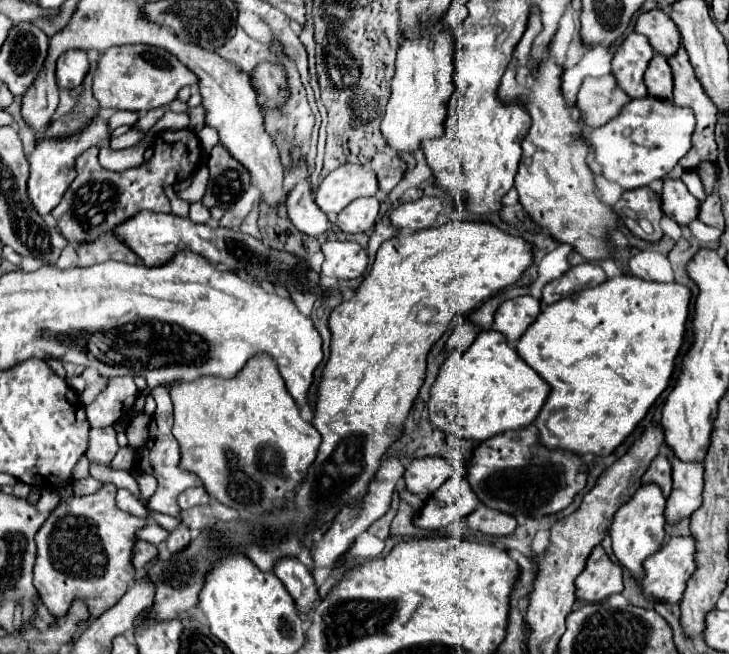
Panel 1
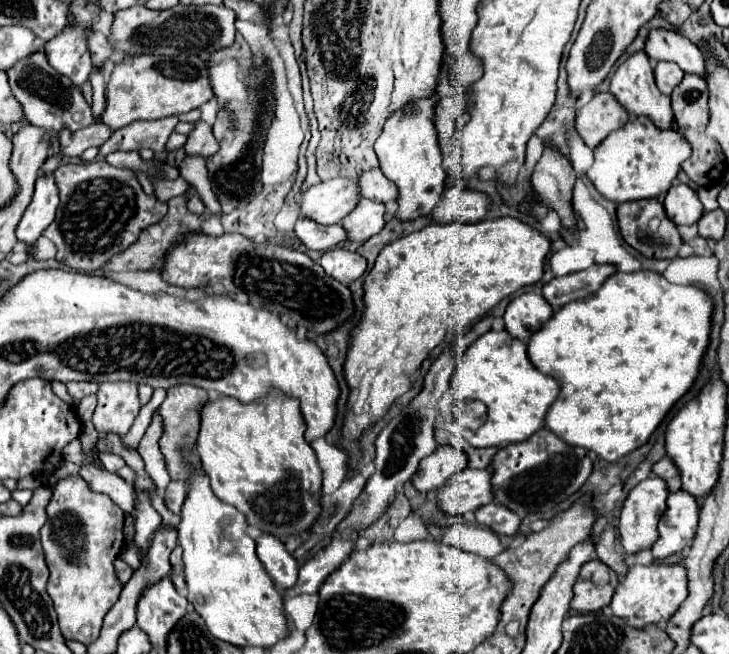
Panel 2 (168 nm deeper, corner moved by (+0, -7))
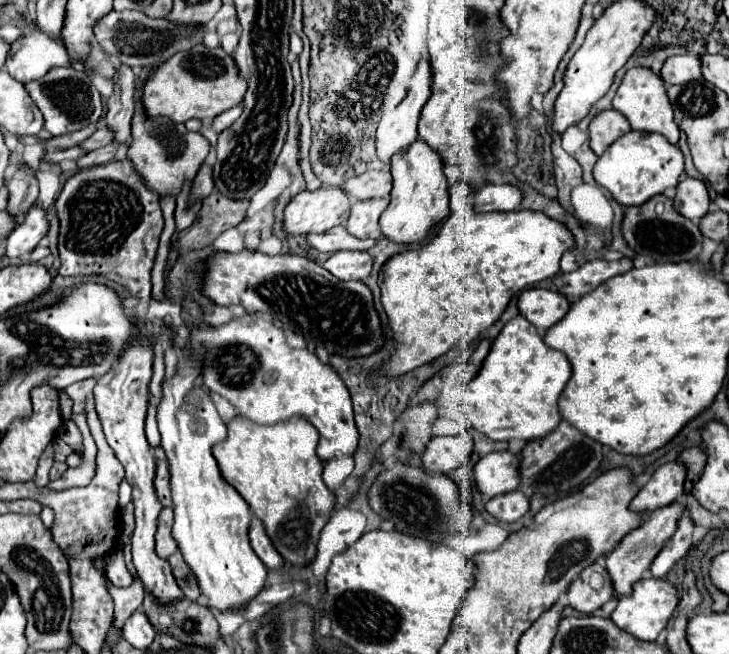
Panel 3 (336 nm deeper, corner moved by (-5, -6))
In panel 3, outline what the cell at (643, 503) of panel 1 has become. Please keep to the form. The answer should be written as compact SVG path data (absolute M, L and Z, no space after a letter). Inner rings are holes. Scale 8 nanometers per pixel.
M671 461L655 469L651 481L639 489L639 493L631 501L633 511L649 513L655 511L657 507L669 505L683 497L683 483L685 483L687 469L683 463Z

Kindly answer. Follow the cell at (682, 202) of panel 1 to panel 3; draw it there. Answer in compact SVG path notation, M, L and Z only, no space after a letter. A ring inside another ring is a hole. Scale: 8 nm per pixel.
M685 177L677 183L677 195L675 195L675 209L681 215L687 215L689 219L701 219L709 209L709 191L707 185L701 179Z

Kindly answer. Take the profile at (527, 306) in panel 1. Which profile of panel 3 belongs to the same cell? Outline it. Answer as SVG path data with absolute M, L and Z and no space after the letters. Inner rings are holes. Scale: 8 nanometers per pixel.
M527 289L519 297L521 315L541 331L561 321L569 307L571 301L565 295L549 289Z

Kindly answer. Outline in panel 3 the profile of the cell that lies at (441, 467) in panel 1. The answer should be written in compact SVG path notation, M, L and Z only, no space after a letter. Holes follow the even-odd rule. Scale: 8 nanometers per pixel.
M467 431L461 435L441 435L433 437L423 453L423 465L427 471L435 473L451 473L459 465L465 463L465 459L473 451L473 439Z

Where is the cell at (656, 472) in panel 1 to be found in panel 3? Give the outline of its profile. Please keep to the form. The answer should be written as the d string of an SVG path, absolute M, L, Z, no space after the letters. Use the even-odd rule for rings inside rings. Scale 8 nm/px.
M689 447L681 453L679 461L687 467L687 481L685 481L685 491L689 493L693 489L693 485L697 483L697 479L701 477L705 463L707 463L707 453L703 447Z

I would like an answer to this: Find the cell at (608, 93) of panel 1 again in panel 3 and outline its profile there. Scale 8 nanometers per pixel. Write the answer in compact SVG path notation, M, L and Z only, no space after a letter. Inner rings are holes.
M609 109L599 113L591 125L589 125L589 135L591 135L591 149L595 151L597 157L601 157L605 153L605 149L617 141L619 137L623 137L625 133L629 133L631 127L627 123L627 119L623 115L619 115L617 111Z

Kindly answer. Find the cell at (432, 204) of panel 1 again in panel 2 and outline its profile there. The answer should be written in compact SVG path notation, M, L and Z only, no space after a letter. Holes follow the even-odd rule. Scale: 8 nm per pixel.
M454 186L444 192L442 202L432 210L430 218L436 224L478 222L486 216L488 206L490 206L490 200L486 194Z

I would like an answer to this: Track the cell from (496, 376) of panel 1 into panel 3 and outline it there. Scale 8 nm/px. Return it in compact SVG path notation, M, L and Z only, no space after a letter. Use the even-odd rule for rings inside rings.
M523 317L511 319L495 339L477 377L465 387L463 415L493 441L531 441L551 433L559 421L557 399L571 379L569 359L543 343L537 329Z

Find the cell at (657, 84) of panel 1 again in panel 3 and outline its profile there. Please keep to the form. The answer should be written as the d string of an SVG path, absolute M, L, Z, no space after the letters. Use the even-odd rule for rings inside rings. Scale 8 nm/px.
M675 55L669 57L661 69L661 79L665 83L687 83L701 77L701 57L699 55Z

